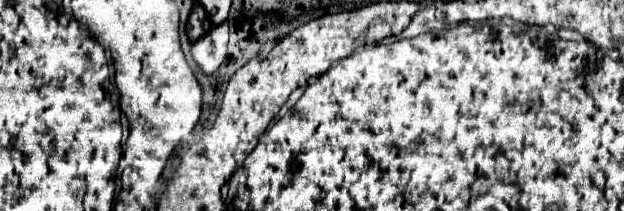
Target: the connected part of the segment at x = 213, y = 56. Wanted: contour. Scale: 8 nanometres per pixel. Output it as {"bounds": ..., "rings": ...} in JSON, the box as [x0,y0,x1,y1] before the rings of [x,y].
{"bounds":[192,23,228,75],"rings":[[[228,23],[212,27],[192,45],[192,57],[206,75],[212,75],[226,57],[228,45]]]}

